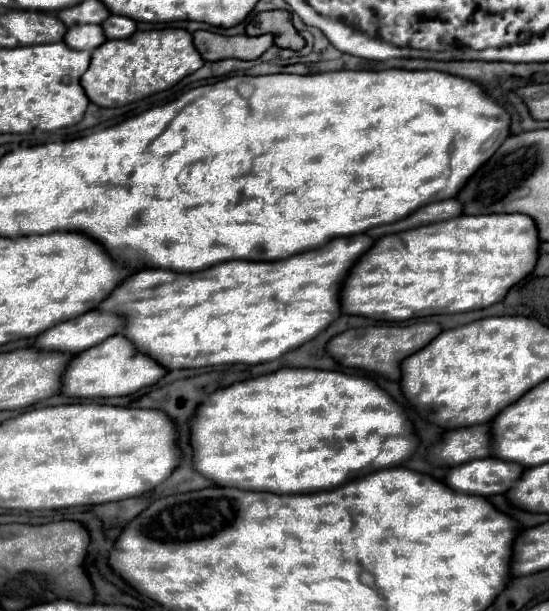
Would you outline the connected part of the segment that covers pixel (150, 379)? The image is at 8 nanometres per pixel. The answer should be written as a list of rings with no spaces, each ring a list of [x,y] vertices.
[[[122,334],[114,338],[106,338],[106,342],[92,346],[72,358],[64,372],[62,380],[62,394],[66,396],[80,396],[80,398],[94,398],[94,396],[126,396],[134,394],[140,388],[154,386],[162,376],[166,376],[166,368],[158,366],[152,358],[138,352],[136,346]]]

